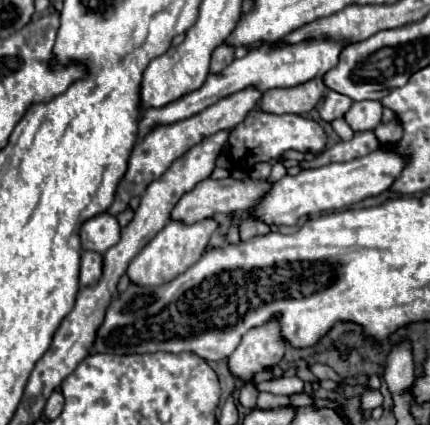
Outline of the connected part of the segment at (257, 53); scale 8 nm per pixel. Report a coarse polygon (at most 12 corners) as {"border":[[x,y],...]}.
{"border":[[342,42],[260,44],[198,90],[144,110],[138,136],[202,112],[248,86],[322,78]]}

